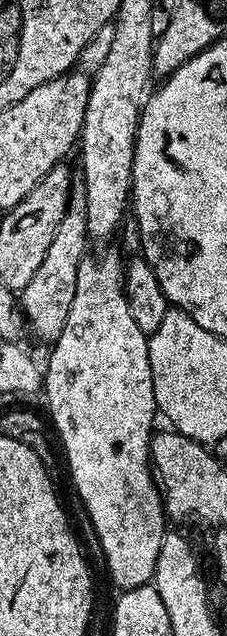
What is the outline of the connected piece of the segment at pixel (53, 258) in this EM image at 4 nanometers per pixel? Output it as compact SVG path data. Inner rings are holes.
M81 181L74 182L69 192L69 208L65 210L63 221L55 229L55 237L51 237L51 246L43 256L43 265L39 265L35 277L19 293L19 306L26 320L31 321L31 331L38 335L46 345L57 342L59 333L63 333L63 325L67 325L67 313L71 313L71 301L75 301L75 285L77 284L77 266L86 258L87 221L85 220L85 185Z

